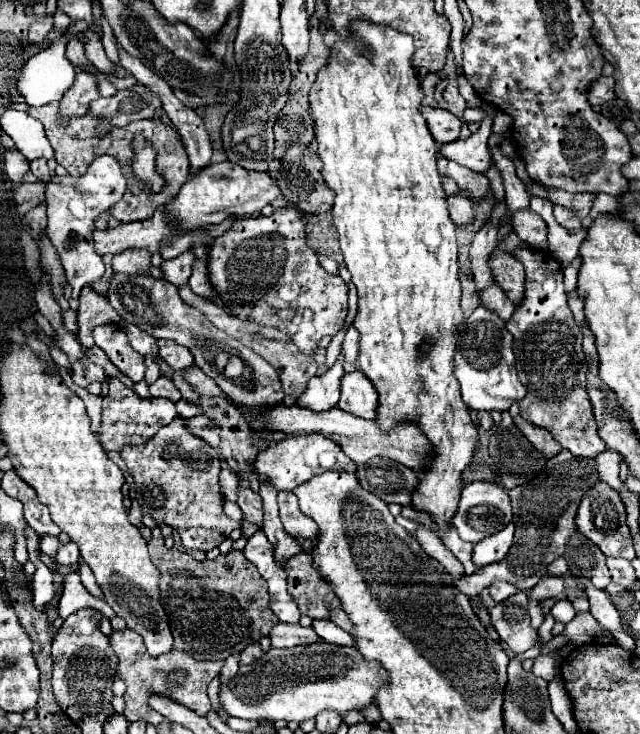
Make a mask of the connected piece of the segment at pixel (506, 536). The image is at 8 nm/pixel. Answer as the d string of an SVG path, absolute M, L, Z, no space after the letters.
M509 523L507 529L499 531L499 535L491 535L491 537L483 539L483 543L475 545L475 549L473 549L475 567L483 569L491 563L503 561L511 543L513 543L513 523Z

